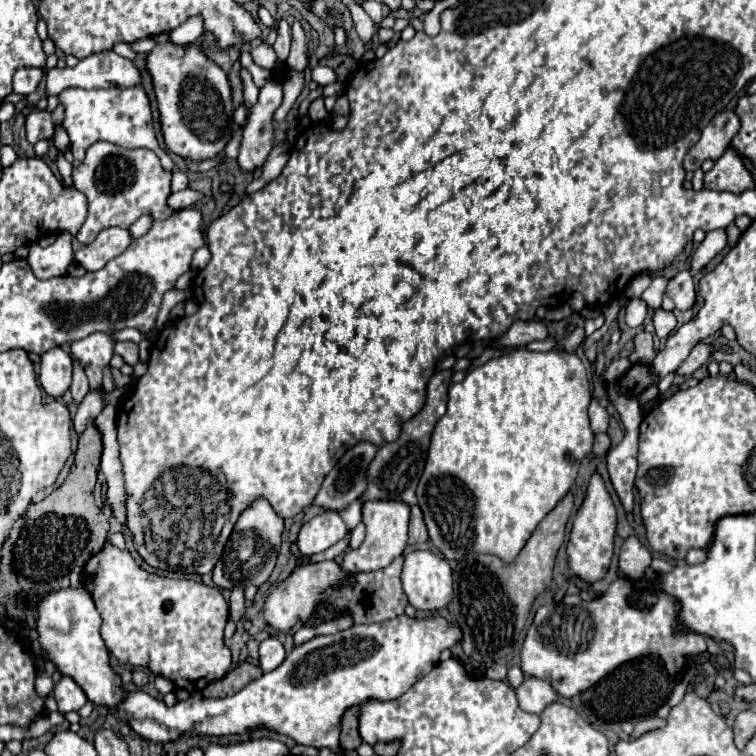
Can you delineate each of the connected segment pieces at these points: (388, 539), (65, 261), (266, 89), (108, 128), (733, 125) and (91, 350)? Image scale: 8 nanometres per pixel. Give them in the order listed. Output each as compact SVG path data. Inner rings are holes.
M364 502L362 506L362 522L366 524L366 538L360 544L360 548L350 550L344 554L340 562L340 570L348 574L358 574L358 572L374 572L386 568L394 558L402 556L406 542L408 542L408 518L410 518L410 506L400 504L400 502Z
M60 232L56 242L50 246L32 244L28 254L28 264L36 278L54 278L64 276L68 272L68 266L74 264L74 252L70 244L70 234Z
M272 80L262 86L258 102L254 108L246 108L244 104L236 108L234 120L244 126L238 166L242 172L252 174L256 168L262 168L272 146L274 146L274 130L272 116L276 108L282 104L282 84L272 84Z
M140 86L134 88L104 88L104 90L84 90L84 88L68 88L60 96L60 102L66 108L66 116L62 126L70 136L70 150L74 154L74 166L80 166L86 150L94 142L112 142L122 148L148 148L152 150L164 170L172 170L172 160L168 152L160 150L154 128L152 128L152 112L146 92Z
M724 110L724 112L716 114L708 122L708 126L702 130L700 140L688 150L688 154L684 158L684 168L698 170L706 158L718 160L726 152L732 136L738 130L740 130L740 120L738 120L736 112Z
M94 332L82 340L76 340L70 352L84 366L86 376L90 380L90 388L100 388L102 370L108 366L114 354L114 340L106 332Z

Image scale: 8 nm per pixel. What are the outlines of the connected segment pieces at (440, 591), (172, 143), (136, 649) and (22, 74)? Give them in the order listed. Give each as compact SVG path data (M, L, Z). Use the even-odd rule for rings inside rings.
M414 550L404 556L402 586L416 610L440 610L452 598L452 570L430 550Z
M158 34L154 36L154 50L146 56L146 68L152 76L154 94L158 100L158 112L160 112L160 128L166 142L168 152L178 154L186 160L208 160L216 158L224 146L228 144L232 136L232 92L226 72L214 64L198 46L178 46L170 40L170 34Z
M108 540L104 548L94 552L84 566L82 572L84 588L90 592L96 610L102 616L100 636L112 656L130 666L150 668L154 674L172 680L178 688L196 692L206 684L220 680L232 668L232 654L224 644L224 624L228 620L228 602L220 594L216 586L206 586L196 580L172 580L166 576L158 576L154 572L146 572L140 568L130 552L112 546ZM190 634L198 636L194 646Z
M20 68L14 74L14 92L28 96L36 90L42 78L44 78L44 70L40 68Z

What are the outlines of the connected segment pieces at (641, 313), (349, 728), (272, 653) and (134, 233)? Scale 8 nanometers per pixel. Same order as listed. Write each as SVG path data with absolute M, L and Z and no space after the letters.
M634 298L634 300L626 306L626 324L632 326L632 328L640 326L640 324L644 322L644 318L646 318L646 312L648 312L646 302L640 300L640 298Z
M350 706L342 716L342 734L340 734L342 750L356 750L362 744L358 728L356 728L358 726L356 716L358 716L358 706Z
M270 636L260 642L260 668L264 672L272 672L274 668L278 668L284 658L286 658L286 652L278 638Z
M142 216L140 220L136 220L136 222L128 228L128 230L130 230L130 236L132 236L132 238L144 236L144 232L148 232L150 224L152 224L152 218L150 218L150 216Z

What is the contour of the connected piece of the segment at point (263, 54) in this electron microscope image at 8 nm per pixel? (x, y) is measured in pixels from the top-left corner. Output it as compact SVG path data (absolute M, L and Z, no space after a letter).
M260 44L260 46L256 46L254 50L252 50L252 58L254 58L254 62L258 64L258 66L262 66L262 68L266 68L266 70L272 70L274 68L274 64L278 62L278 56L276 56L276 52L274 52L274 48L270 46L270 44Z

